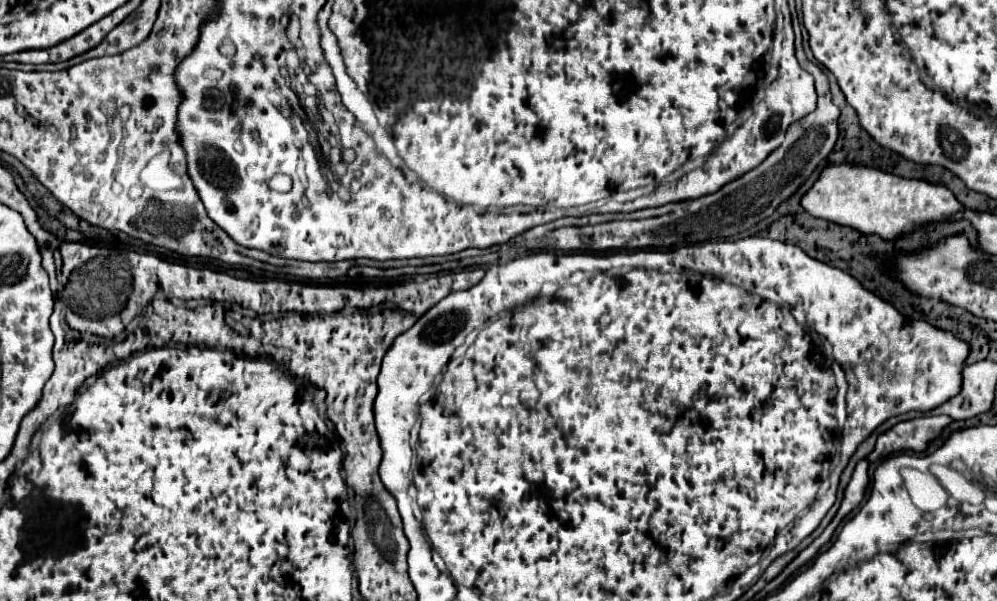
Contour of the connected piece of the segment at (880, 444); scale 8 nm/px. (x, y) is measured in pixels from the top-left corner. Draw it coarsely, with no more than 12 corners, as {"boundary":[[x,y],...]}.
{"boundary":[[918,417],[882,433],[868,461],[896,451],[922,453],[952,423]]}

